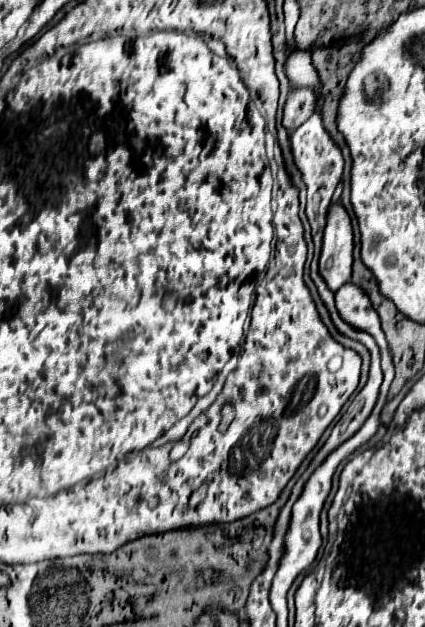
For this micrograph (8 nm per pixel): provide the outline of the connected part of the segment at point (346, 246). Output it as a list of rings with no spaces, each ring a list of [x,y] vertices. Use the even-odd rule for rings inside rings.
[[[341,202],[329,206],[327,226],[323,234],[323,248],[319,258],[319,272],[327,286],[337,292],[351,278],[353,264],[353,226]]]

